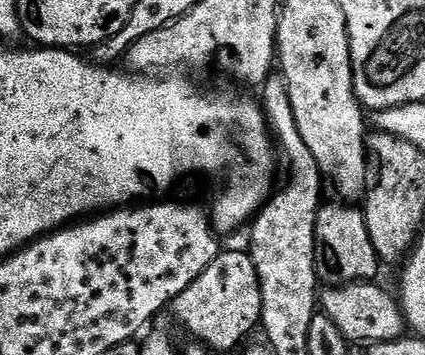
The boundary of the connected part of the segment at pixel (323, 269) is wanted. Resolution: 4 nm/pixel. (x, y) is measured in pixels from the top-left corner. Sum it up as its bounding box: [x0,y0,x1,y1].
[314,204,380,286]

